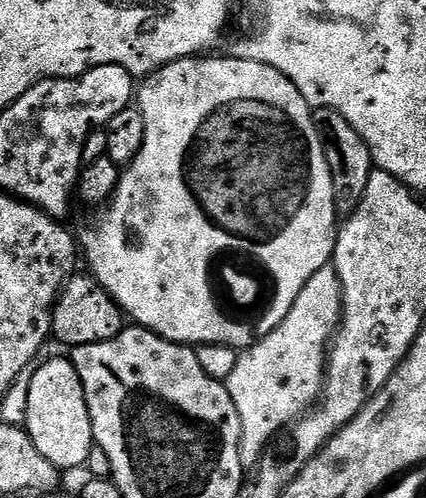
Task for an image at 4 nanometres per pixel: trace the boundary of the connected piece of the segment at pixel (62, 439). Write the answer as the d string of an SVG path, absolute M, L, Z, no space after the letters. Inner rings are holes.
M50 358L43 366L34 369L29 376L28 394L25 430L30 434L33 446L37 446L40 454L53 462L57 469L82 469L95 444L95 435L89 418L89 406L85 402L85 390L70 359Z

